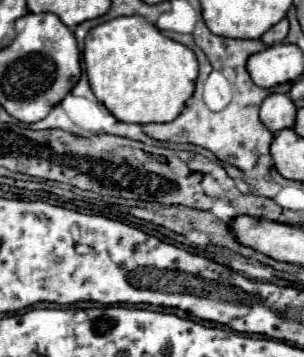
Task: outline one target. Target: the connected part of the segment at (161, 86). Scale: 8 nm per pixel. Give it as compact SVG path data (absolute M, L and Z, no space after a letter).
M120 16L94 26L84 40L90 88L120 122L172 122L194 92L198 62L194 52L166 38L142 16Z

